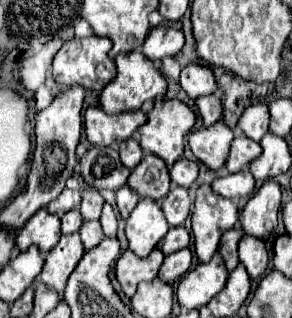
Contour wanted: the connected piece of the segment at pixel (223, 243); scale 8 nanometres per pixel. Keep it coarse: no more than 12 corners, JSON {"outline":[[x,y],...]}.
{"outline":[[228,230],[218,252],[228,272],[238,266],[238,242],[242,234]]}

